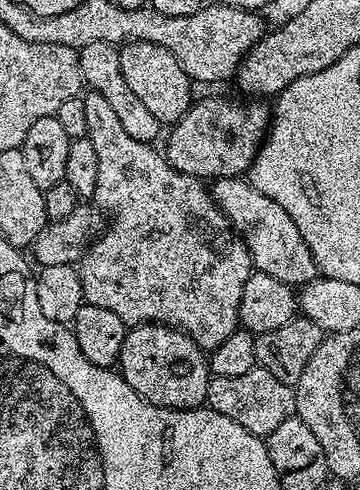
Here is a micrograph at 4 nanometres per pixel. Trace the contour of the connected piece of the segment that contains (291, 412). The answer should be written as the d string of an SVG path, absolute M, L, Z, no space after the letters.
M256 365L241 377L213 377L209 381L206 406L229 417L229 421L237 421L237 425L249 433L266 437L273 429L277 429L277 425L281 425L281 421L295 415L295 389L292 384L277 381L273 373Z

